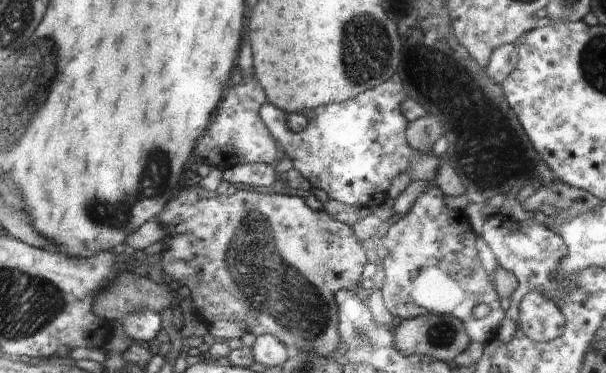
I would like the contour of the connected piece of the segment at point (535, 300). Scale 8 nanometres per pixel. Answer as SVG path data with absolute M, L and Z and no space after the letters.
M529 290L520 300L518 316L516 324L533 341L550 342L562 336L565 316L548 293Z

